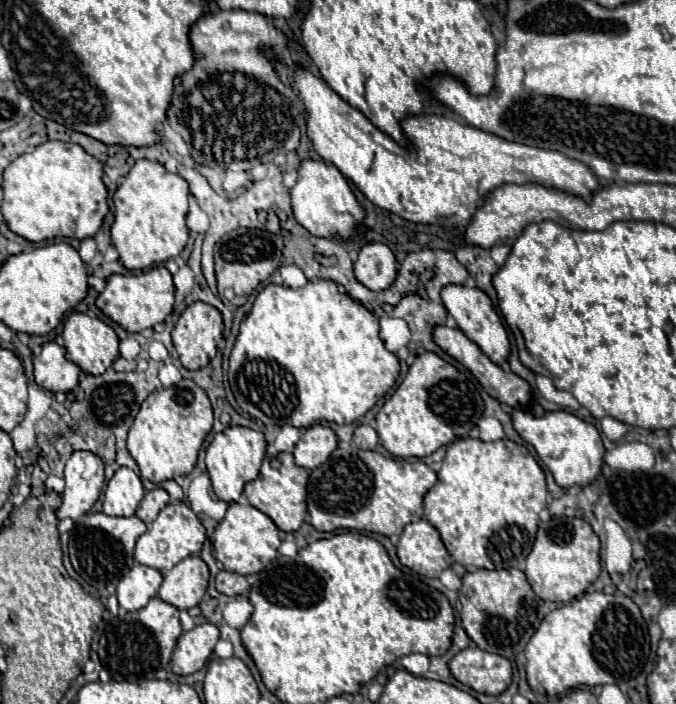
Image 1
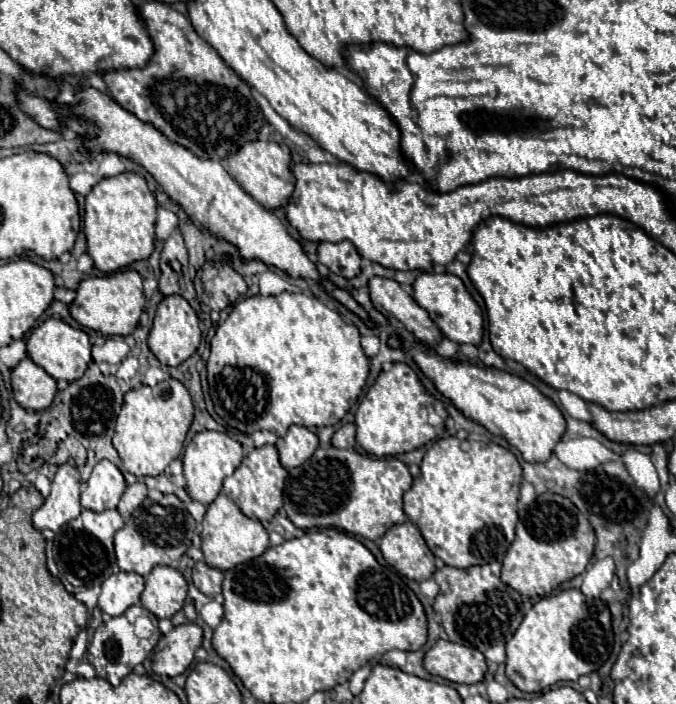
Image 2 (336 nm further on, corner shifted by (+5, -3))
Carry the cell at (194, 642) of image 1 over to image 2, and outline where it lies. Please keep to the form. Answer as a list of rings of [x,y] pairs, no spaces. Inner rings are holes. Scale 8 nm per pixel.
[[[188,622],[174,626],[164,634],[152,650],[152,670],[158,676],[178,676],[194,660],[196,648],[202,644],[202,628]]]

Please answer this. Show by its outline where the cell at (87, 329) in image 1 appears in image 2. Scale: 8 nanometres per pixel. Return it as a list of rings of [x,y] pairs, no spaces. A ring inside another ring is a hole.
[[[48,318],[44,320],[40,326],[36,326],[32,330],[32,334],[28,336],[26,340],[26,352],[28,352],[28,358],[44,368],[44,372],[48,376],[52,376],[54,380],[66,380],[66,382],[72,382],[76,378],[82,378],[82,374],[86,372],[88,364],[92,362],[92,356],[90,356],[90,342],[88,342],[88,336],[78,330],[78,328],[72,328],[68,326],[66,322],[62,320],[56,320],[56,318]]]

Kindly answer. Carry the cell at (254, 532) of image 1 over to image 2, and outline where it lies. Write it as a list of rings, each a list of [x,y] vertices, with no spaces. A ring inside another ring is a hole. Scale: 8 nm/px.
[[[218,494],[216,500],[208,506],[204,520],[202,520],[202,554],[208,566],[218,570],[228,570],[242,562],[248,562],[260,556],[268,546],[268,532],[260,522],[240,514],[240,508],[226,496]]]

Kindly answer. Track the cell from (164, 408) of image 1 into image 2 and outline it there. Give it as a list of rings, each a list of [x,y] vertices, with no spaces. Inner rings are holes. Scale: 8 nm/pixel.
[[[170,378],[152,386],[140,386],[124,394],[124,404],[116,420],[112,446],[118,450],[124,468],[142,478],[158,476],[164,468],[182,454],[186,432],[192,424],[194,406],[182,382]]]

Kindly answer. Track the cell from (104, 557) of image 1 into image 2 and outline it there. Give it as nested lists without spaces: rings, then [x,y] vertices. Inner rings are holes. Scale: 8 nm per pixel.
[[[82,510],[82,514],[76,520],[64,524],[54,538],[54,562],[60,574],[72,586],[86,586],[86,588],[92,588],[104,582],[110,574],[116,574],[118,564],[114,556],[112,538],[122,526],[124,520],[116,510],[104,510],[104,512]]]

